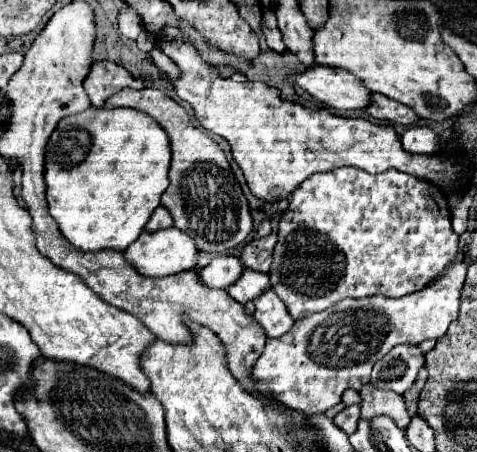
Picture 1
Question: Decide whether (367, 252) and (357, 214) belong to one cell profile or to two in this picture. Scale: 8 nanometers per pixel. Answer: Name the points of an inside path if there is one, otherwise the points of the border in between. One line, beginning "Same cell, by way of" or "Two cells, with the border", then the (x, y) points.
Same cell, by way of (356, 245), (345, 243), (339, 235)

